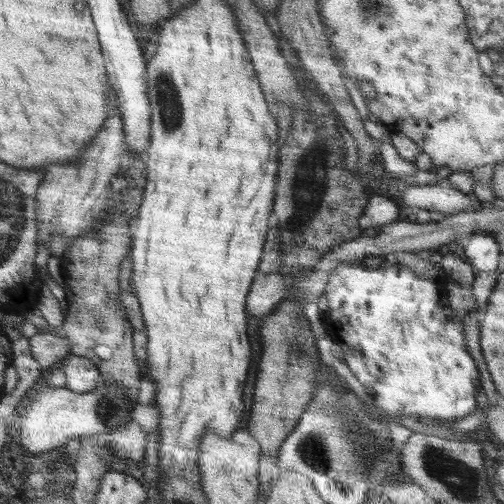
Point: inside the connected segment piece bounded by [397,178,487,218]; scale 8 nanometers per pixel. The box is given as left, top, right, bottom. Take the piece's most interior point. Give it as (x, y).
(441, 197)

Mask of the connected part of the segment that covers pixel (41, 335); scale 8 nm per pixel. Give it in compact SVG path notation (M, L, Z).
M38 332L29 338L32 358L38 362L42 369L52 366L60 358L71 354L72 345L64 336L54 333Z

